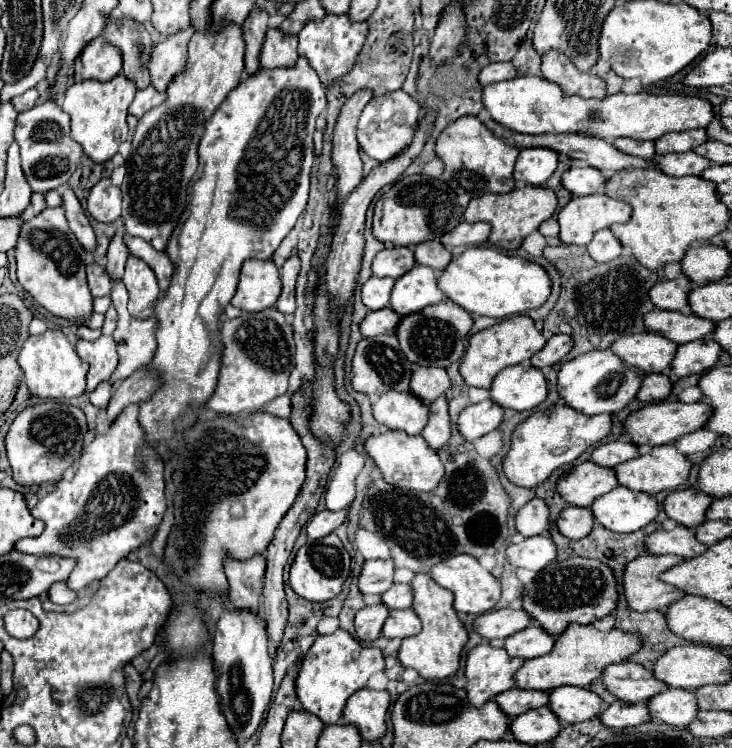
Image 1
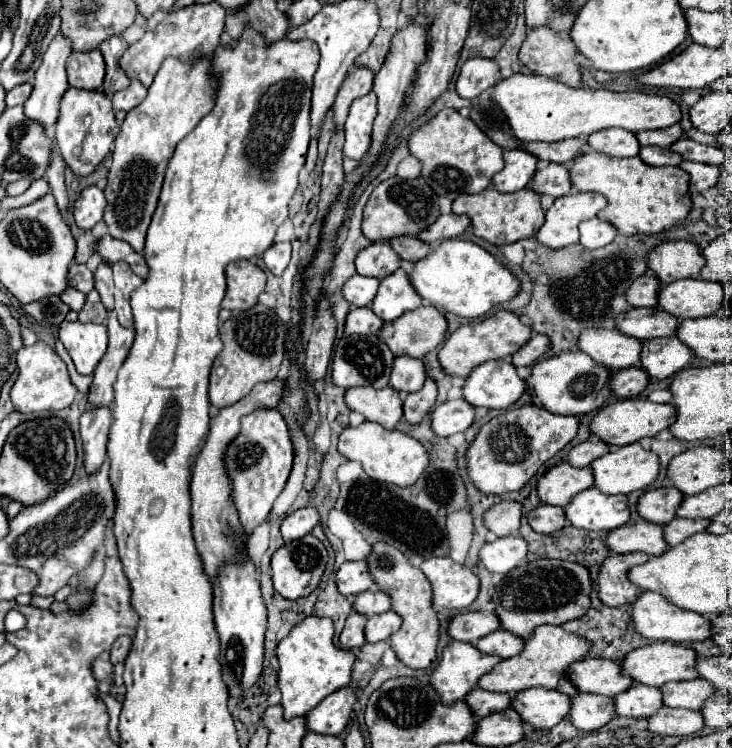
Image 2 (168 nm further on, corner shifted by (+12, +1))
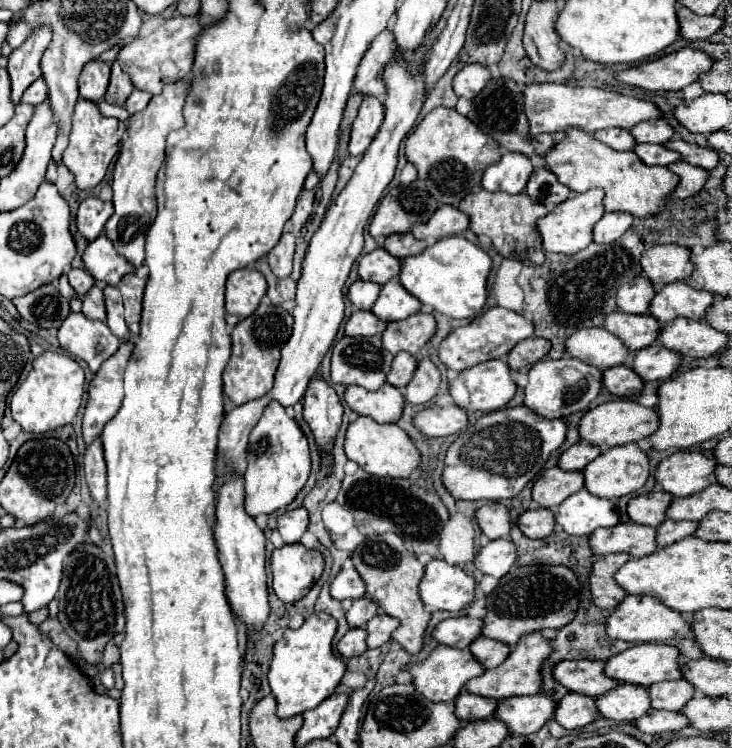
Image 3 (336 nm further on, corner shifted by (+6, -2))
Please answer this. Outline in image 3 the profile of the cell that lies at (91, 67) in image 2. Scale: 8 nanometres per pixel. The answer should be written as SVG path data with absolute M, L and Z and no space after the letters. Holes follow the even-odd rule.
M88 62L84 68L82 68L82 74L80 74L80 96L84 100L92 100L92 102L98 102L106 88L108 88L108 82L110 82L110 64L106 62Z

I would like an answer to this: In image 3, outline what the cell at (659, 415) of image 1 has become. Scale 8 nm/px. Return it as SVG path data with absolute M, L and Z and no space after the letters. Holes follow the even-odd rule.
M610 400L604 402L592 410L588 410L578 424L580 440L590 442L592 446L598 448L612 448L628 442L638 442L642 438L648 438L658 426L658 416L654 414L654 408L644 408L638 402L632 400Z

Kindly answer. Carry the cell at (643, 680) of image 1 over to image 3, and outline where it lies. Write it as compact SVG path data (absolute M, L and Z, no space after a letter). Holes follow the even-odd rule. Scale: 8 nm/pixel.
M562 660L552 666L552 676L570 692L586 694L592 698L618 684L604 674L604 662L590 660Z

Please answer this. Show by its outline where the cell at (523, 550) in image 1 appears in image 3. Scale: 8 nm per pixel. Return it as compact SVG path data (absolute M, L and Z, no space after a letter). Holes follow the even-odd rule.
M498 538L488 542L486 546L482 546L474 558L474 566L482 572L482 574L490 574L494 578L502 578L504 574L508 574L510 566L516 560L516 550L514 544L506 538Z

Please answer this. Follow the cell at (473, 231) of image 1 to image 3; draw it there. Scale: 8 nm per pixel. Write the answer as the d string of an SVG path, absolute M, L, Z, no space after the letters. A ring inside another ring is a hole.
M440 206L432 218L424 224L416 224L412 228L414 238L418 240L426 240L428 236L440 240L444 236L454 236L454 234L462 234L468 228L468 218L464 212L456 210L454 206Z

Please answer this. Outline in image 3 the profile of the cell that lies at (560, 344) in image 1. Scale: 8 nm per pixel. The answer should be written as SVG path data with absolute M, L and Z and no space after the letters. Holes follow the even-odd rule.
M532 336L532 338L526 338L526 340L518 342L510 350L510 354L506 358L506 364L510 366L510 370L520 370L524 366L532 366L532 364L540 362L548 354L548 350L550 350L550 340Z

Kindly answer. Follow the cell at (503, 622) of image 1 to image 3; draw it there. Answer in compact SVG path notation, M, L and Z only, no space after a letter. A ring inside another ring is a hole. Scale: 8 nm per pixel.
M458 616L458 618L446 618L442 620L434 630L432 638L438 644L452 646L452 648L468 648L470 642L480 636L482 632L482 620Z

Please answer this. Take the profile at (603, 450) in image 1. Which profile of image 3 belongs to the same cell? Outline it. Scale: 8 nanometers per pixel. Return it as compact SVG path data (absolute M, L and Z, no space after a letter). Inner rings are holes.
M578 442L564 450L558 458L558 466L562 470L582 470L588 462L592 462L600 454L598 446L590 446L588 442Z

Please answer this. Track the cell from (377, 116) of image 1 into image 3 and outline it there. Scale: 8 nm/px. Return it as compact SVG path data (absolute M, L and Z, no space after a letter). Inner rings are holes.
M366 96L362 100L362 104L360 104L358 116L352 122L352 130L350 130L348 152L352 156L364 154L364 150L374 140L382 120L384 120L384 106L382 106L382 102L378 98L374 98L374 96Z

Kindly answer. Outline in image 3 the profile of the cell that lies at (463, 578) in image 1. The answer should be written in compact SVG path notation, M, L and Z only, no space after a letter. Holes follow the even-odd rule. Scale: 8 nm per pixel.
M442 560L426 564L420 582L420 598L428 612L448 610L460 612L474 600L476 580L460 566L450 566Z

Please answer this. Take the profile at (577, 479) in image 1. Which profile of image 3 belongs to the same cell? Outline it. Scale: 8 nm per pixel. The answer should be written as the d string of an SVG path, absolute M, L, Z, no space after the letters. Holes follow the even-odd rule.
M554 466L534 482L532 500L542 508L554 510L562 500L582 488L582 472L564 472L562 468Z

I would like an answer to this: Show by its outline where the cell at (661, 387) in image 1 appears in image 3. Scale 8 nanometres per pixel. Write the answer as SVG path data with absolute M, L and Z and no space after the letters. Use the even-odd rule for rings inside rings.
M622 364L608 368L602 374L602 384L604 384L604 390L608 390L610 394L616 394L620 398L632 398L642 392L642 378L638 378L638 374L634 374L634 370L626 368Z

